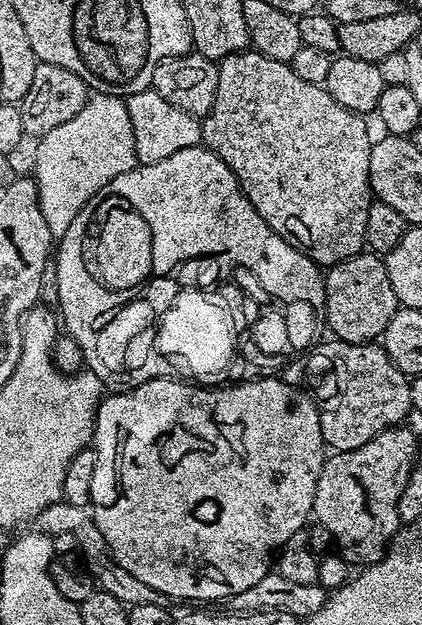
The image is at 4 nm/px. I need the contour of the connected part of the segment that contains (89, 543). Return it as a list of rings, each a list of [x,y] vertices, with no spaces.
[[[64,500],[52,502],[47,508],[43,508],[35,515],[36,522],[36,529],[40,533],[52,536],[59,532],[71,532],[71,536],[75,536],[77,549],[83,555],[84,561],[93,568],[101,566],[98,570],[95,570],[95,578],[100,589],[111,592],[111,596],[115,596],[129,606],[135,604],[162,604],[163,595],[155,592],[155,588],[147,588],[147,584],[143,584],[143,580],[135,580],[135,576],[131,576],[131,572],[127,572],[127,568],[119,565],[110,555],[107,544],[103,540],[103,532],[99,532],[92,513],[86,507],[76,506]]]

